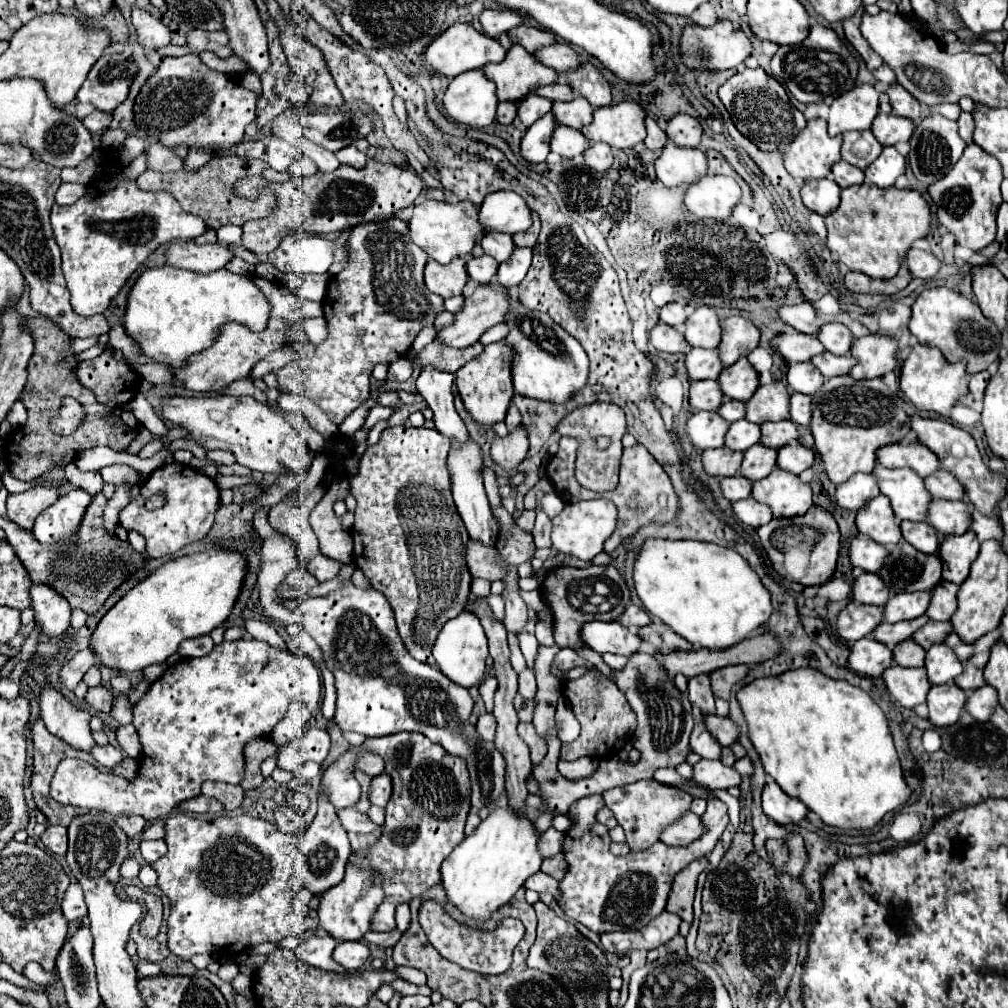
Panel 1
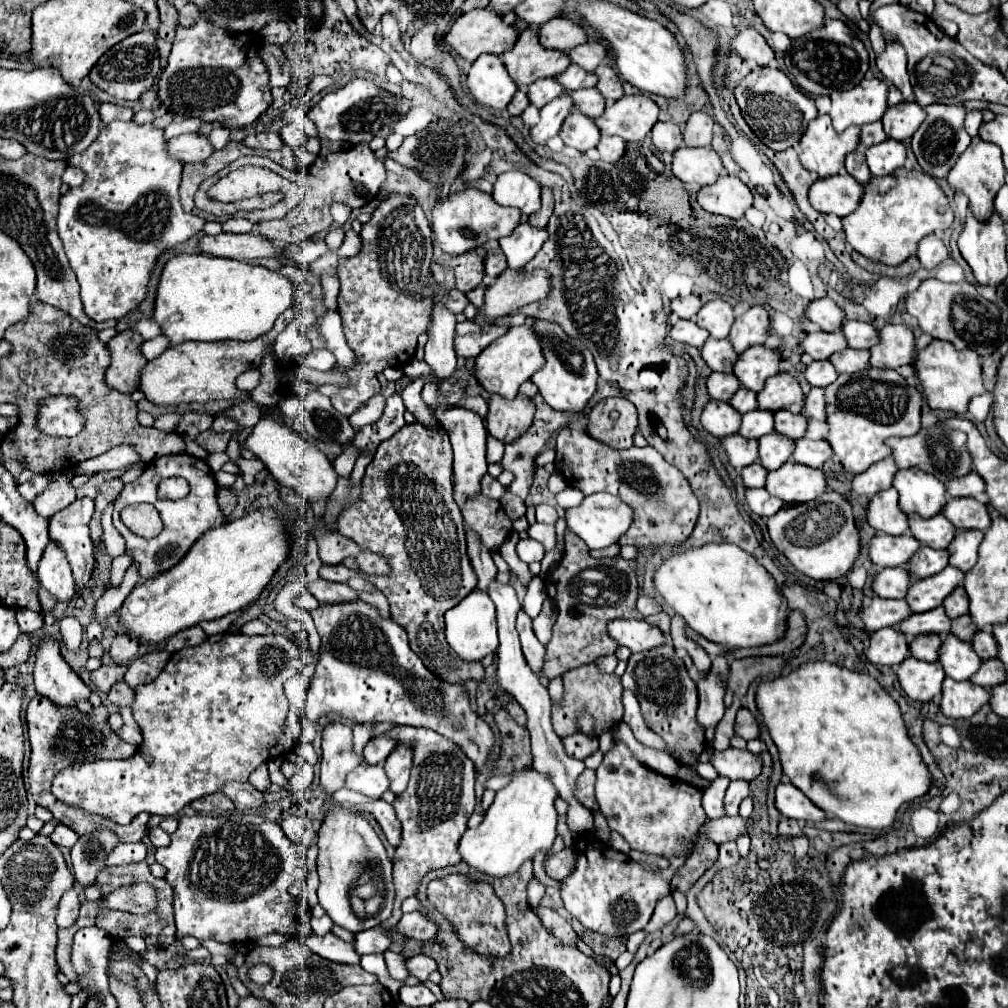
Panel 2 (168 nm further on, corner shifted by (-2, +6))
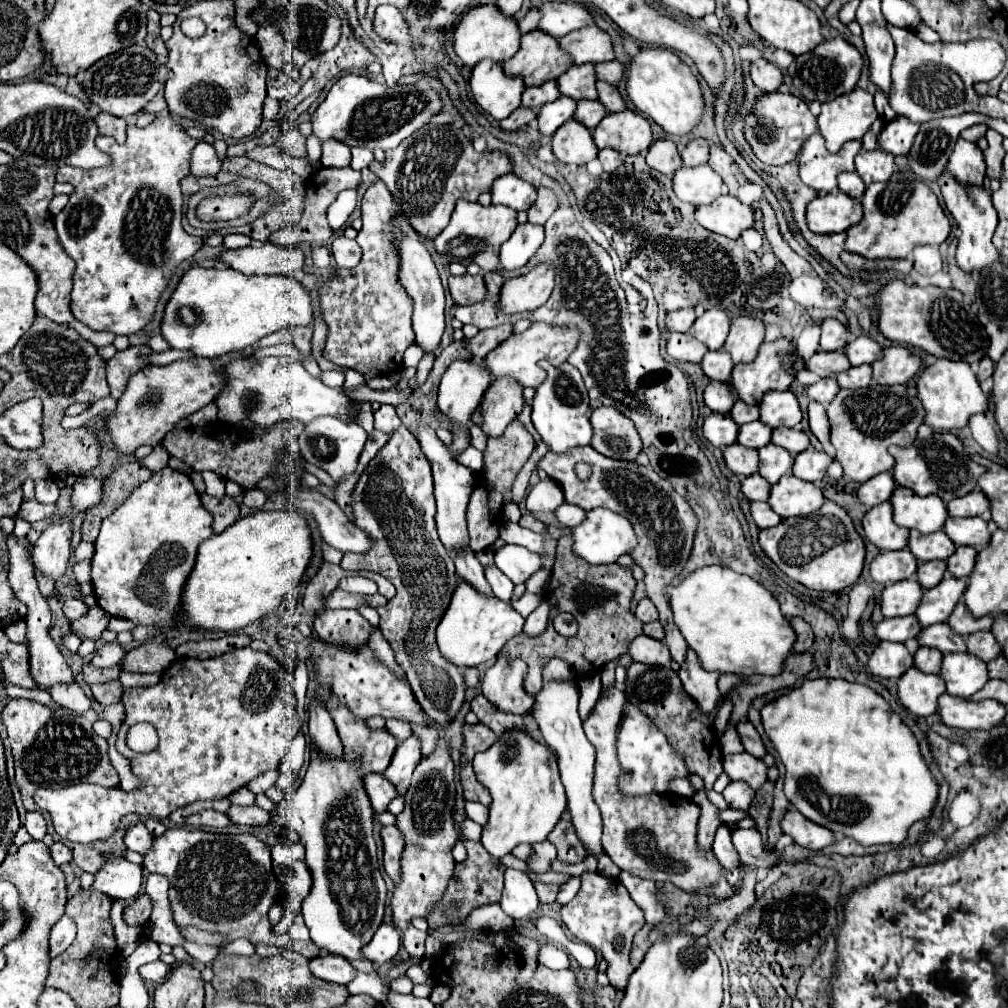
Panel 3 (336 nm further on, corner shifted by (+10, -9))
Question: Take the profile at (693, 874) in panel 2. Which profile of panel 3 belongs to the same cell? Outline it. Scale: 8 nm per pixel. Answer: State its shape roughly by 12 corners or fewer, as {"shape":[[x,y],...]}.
{"shape":[[705,790],[693,802],[701,806],[699,848],[713,844],[721,824],[719,808],[709,802]]}

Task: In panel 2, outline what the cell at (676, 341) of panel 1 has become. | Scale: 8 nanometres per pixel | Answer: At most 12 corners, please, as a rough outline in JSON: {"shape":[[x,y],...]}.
{"shape":[[693,321],[671,325],[673,341],[703,347],[709,333]]}

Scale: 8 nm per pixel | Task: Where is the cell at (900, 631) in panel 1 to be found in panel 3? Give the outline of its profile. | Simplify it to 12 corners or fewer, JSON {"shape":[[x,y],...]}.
{"shape":[[949,624],[923,628],[921,646],[947,652],[967,652],[965,638]]}

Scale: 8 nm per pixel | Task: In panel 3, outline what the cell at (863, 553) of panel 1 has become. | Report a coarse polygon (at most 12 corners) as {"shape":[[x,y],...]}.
{"shape":[[909,548],[881,552],[871,564],[871,578],[893,584],[913,578],[917,558]]}

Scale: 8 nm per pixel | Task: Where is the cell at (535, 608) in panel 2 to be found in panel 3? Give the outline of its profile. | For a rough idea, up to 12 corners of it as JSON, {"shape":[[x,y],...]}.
{"shape":[[459,580],[437,626],[457,666],[497,656],[523,630],[507,600]]}

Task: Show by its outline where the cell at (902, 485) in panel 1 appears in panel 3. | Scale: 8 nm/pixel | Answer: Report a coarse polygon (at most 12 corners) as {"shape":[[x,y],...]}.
{"shape":[[909,488],[891,496],[893,520],[903,528],[937,532],[947,504]]}

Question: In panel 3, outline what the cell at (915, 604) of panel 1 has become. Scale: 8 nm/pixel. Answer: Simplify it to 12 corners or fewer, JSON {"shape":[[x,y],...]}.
{"shape":[[947,574],[925,590],[915,616],[923,626],[947,622],[967,580]]}

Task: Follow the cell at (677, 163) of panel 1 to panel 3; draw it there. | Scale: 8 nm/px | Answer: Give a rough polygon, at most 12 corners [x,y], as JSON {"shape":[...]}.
{"shape":[[709,164],[673,176],[679,200],[693,206],[721,196],[723,180]]}

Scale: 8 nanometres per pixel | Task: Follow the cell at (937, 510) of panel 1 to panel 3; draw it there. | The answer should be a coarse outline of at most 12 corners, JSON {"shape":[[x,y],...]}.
{"shape":[[947,518],[943,530],[957,546],[987,546],[983,518]]}

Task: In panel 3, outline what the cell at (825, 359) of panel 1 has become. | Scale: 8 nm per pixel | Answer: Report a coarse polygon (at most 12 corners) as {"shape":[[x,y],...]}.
{"shape":[[869,364],[849,368],[837,378],[841,388],[871,384]]}

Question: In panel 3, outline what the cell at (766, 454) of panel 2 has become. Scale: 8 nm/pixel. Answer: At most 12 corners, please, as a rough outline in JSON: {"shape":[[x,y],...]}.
{"shape":[[781,446],[759,448],[759,474],[769,484],[791,472],[795,456]]}

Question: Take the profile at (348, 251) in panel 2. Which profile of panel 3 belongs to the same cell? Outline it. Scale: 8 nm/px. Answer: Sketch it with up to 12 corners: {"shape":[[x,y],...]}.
{"shape":[[339,236],[335,258],[339,268],[355,268],[361,248],[355,240]]}

